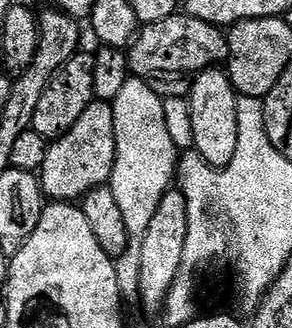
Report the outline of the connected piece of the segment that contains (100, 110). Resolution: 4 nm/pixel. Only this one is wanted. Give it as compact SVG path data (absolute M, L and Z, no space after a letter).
M92 100L82 111L78 123L66 135L51 142L46 151L46 163L38 171L40 186L49 202L79 202L90 191L112 180L116 144L114 143L114 111L106 101Z

